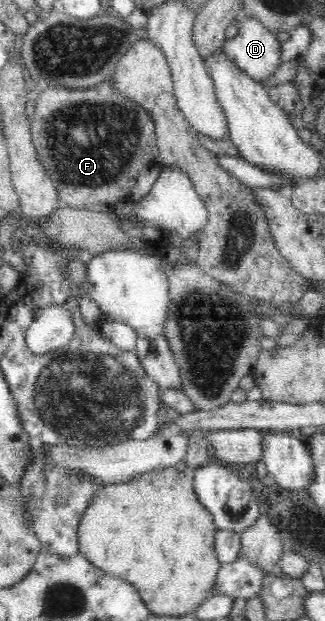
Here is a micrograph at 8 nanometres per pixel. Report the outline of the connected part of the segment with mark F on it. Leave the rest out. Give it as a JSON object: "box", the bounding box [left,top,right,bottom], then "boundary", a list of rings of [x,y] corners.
{"box":[32,81,158,210],"boundary":[[[103,81],[87,89],[65,89],[62,86],[33,94],[35,99],[32,122],[32,143],[37,159],[48,171],[62,205],[79,209],[100,210],[117,201],[129,199],[129,191],[137,182],[140,170],[158,158],[158,142],[153,116],[145,107],[118,95],[115,85]]]}

